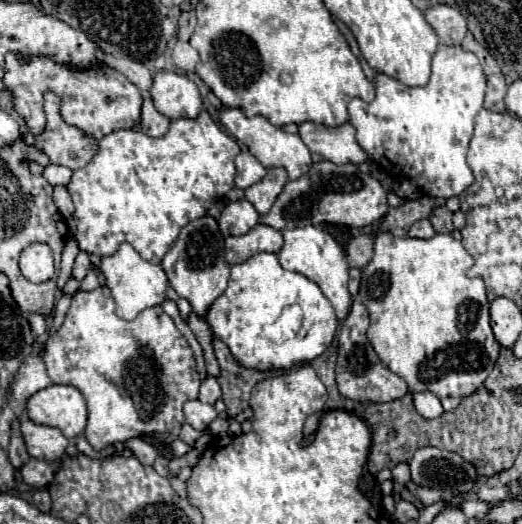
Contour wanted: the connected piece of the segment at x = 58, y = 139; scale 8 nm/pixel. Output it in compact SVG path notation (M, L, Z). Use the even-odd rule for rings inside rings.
M53 92L45 94L45 114L47 128L43 134L35 136L37 148L41 148L53 164L61 164L71 170L83 168L95 156L97 140L61 120L59 98Z

